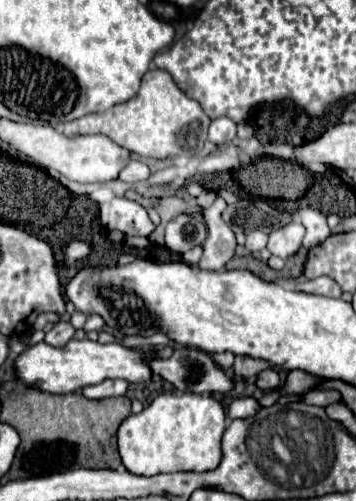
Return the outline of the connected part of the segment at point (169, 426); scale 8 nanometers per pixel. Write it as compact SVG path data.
M159 394L143 412L131 414L119 426L119 454L131 474L155 476L165 472L207 472L221 460L225 410L203 394Z

